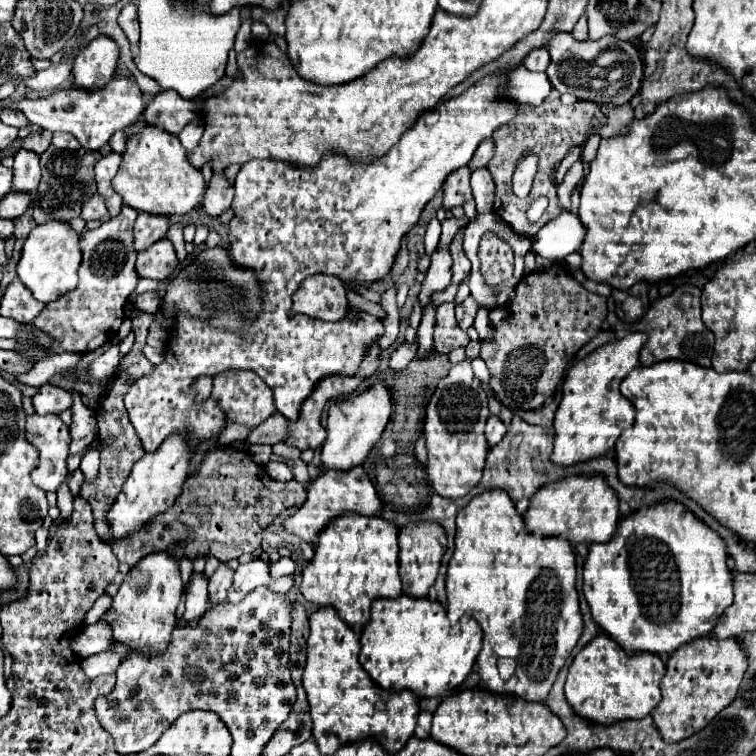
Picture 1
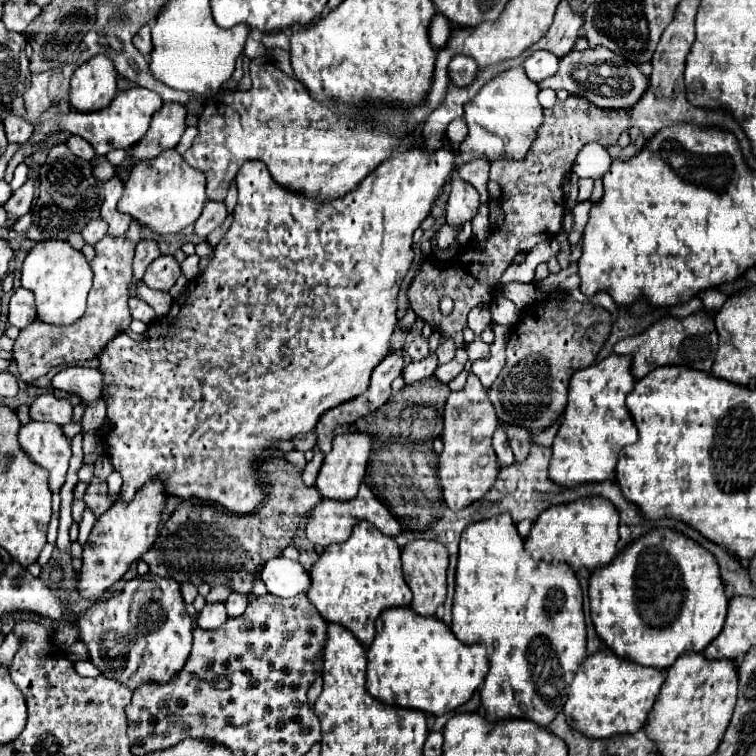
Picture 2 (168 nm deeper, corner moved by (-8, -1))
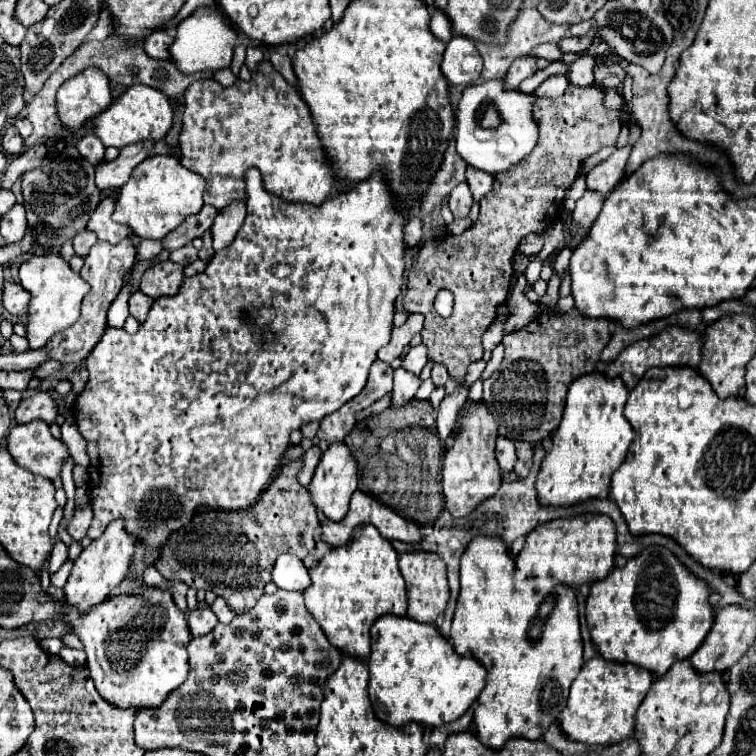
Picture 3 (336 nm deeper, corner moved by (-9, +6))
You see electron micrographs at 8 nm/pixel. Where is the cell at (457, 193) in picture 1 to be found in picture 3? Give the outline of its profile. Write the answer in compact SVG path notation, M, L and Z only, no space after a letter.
M467 182L457 184L449 194L449 208L451 208L453 216L455 218L467 218L471 212L471 204L473 204L473 196L471 196Z

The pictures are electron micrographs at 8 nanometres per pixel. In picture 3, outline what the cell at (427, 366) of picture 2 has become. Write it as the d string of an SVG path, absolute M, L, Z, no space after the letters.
M405 368L395 370L395 386L393 386L393 402L391 404L405 404L405 400L413 398L417 388L421 386L421 378Z

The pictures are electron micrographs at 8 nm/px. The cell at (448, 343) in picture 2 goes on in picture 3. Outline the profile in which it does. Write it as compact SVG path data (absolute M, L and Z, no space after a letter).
M435 364L433 372L431 372L431 378L433 378L435 386L443 386L449 380L449 372L447 372L447 368L443 364Z

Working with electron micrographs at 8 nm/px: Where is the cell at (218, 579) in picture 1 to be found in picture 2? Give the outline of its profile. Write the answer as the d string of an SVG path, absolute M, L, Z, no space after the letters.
M214 603L214 605L204 605L204 609L200 611L198 619L196 619L196 627L200 629L218 629L226 623L226 609L224 609L224 603Z

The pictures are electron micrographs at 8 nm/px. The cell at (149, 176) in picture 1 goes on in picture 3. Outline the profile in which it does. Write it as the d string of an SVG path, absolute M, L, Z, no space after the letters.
M149 156L133 170L127 184L121 186L113 220L119 224L127 224L133 234L141 238L161 240L171 230L175 230L187 216L201 210L205 186L205 178L185 168L177 156Z

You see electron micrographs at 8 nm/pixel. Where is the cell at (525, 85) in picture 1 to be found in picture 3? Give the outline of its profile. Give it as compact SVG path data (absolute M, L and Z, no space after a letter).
M489 80L483 84L467 86L457 104L457 152L459 156L475 168L489 174L505 172L513 164L521 162L533 148L539 136L537 120L533 118L535 94L525 94L521 90L507 90L505 80Z

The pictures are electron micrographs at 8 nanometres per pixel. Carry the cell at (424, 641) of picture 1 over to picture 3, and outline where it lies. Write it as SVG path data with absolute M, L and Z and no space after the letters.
M385 614L371 626L368 694L379 720L401 726L417 720L423 726L443 726L457 720L485 686L487 670L471 654L457 654L435 624Z

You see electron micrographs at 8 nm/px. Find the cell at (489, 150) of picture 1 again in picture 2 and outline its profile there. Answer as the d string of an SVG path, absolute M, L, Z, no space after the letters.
M472 159L470 163L464 163L462 167L458 167L458 171L460 171L460 179L476 187L476 191L480 193L480 203L488 203L486 183L488 183L490 163L486 159Z

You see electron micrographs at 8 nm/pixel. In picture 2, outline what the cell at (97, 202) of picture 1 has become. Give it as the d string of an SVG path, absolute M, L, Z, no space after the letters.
M94 219L94 221L90 221L86 227L84 227L84 231L82 231L82 239L84 239L84 243L88 243L88 245L94 245L96 241L100 241L104 235L106 235L106 223L102 221L102 219Z

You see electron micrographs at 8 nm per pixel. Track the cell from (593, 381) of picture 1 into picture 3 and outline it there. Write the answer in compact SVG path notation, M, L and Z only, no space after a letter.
M591 372L585 376L579 376L577 380L571 382L569 394L567 394L567 404L563 412L563 420L559 428L553 434L551 448L547 450L541 472L537 476L535 488L539 494L541 504L551 504L551 506L571 506L587 498L599 498L609 494L609 484L613 472L623 464L627 448L635 440L635 430L623 416L623 406L627 402L629 390L625 388L625 382L617 378L607 378L603 372Z

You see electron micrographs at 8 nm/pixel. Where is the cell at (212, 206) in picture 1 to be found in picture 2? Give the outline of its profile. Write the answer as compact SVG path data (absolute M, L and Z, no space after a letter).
M208 201L202 215L200 215L200 219L194 223L194 235L196 237L206 237L210 231L214 231L216 227L222 225L226 215L228 215L228 211L226 211L224 203Z

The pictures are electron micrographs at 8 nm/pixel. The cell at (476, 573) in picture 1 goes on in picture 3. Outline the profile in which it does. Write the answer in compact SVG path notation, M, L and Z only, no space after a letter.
M475 536L461 556L461 592L451 640L457 654L471 652L487 668L487 684L475 700L475 732L483 744L501 748L509 738L539 740L567 704L569 686L583 666L577 596L565 584L527 578L515 582L515 558L499 536Z

